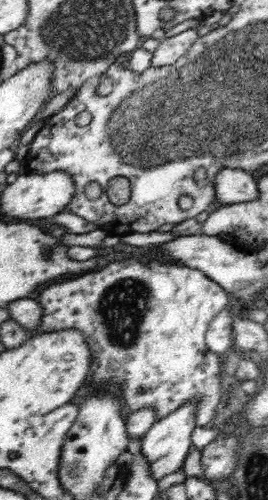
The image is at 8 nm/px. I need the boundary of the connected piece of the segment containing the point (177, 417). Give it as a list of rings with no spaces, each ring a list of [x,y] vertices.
[[[184,403],[168,416],[158,419],[140,439],[140,455],[150,463],[150,477],[158,483],[164,476],[178,472],[190,452],[190,434],[194,430],[194,405]]]

